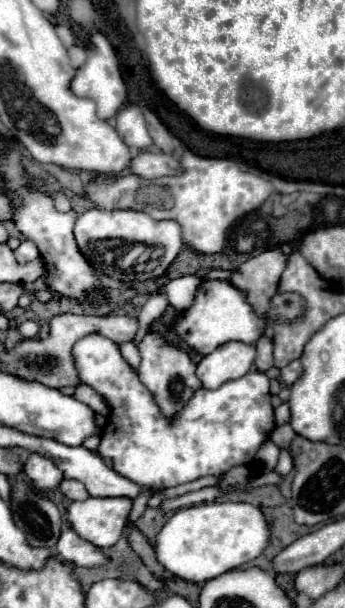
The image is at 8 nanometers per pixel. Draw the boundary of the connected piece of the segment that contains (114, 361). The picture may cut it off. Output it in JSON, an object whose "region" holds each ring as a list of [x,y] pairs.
{"region":[[[88,335],[76,343],[74,359],[82,383],[96,389],[112,409],[98,453],[110,457],[112,469],[136,481],[140,489],[144,485],[148,489],[156,489],[156,485],[166,489],[204,475],[220,475],[234,465],[248,463],[274,429],[270,381],[260,371],[226,381],[214,391],[198,389],[182,413],[174,421],[168,421],[114,341],[102,335]]]}

